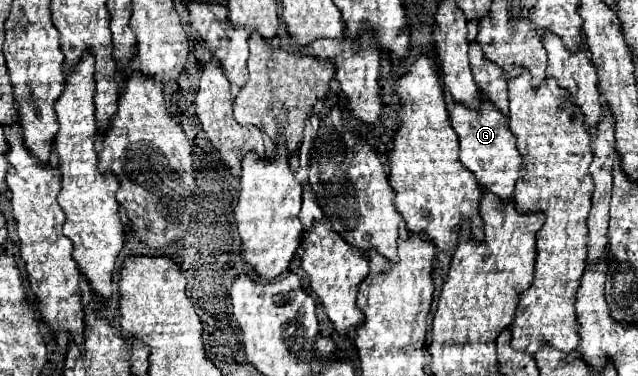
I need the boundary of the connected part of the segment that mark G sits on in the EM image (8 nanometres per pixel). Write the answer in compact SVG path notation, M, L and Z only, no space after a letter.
M480 91L478 107L472 109L470 105L466 107L464 103L456 101L450 111L450 121L460 139L460 161L464 163L464 167L476 175L482 187L490 189L500 199L512 197L514 185L520 177L522 157L516 149L514 133L508 129L508 117L500 109L496 109L494 103Z

